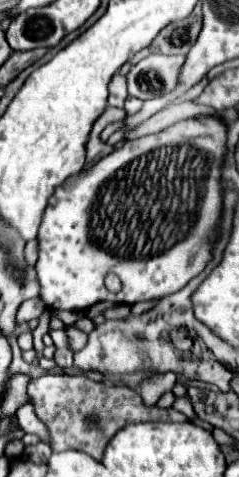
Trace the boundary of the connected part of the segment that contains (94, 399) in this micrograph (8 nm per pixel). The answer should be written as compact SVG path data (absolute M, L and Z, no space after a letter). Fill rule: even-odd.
M45 374L29 384L31 404L35 414L47 424L51 432L53 452L79 450L95 460L103 458L105 446L117 430L133 422L187 422L187 416L177 410L165 410L159 406L145 406L141 394L129 386L105 386L85 376ZM171 412L171 418L169 418Z

